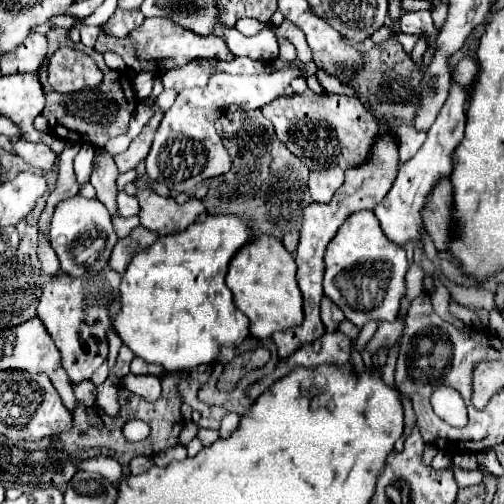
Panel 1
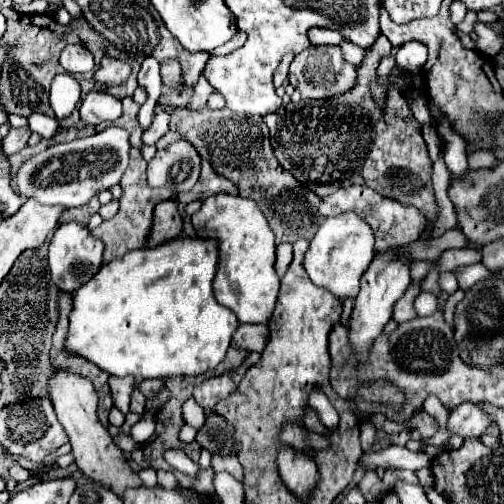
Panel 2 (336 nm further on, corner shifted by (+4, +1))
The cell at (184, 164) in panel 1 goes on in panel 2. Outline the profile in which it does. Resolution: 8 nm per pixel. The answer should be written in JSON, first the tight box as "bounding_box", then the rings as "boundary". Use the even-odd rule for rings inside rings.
{"bounding_box":[148,142,200,194],"boundary":[[[174,142],[158,150],[148,164],[148,184],[170,188],[176,194],[190,190],[200,176],[200,154],[190,142]]]}

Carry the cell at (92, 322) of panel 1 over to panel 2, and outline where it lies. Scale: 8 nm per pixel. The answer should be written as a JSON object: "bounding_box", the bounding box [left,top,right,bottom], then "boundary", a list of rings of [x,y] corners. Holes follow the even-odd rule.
{"bounding_box":[50,370,144,498],"boundary":[[[66,370],[54,372],[54,376],[50,380],[50,396],[52,396],[56,416],[70,438],[74,462],[82,474],[86,474],[94,482],[100,482],[102,486],[108,486],[110,490],[114,490],[114,494],[120,494],[120,498],[122,498],[124,490],[144,486],[140,482],[140,478],[136,476],[136,472],[130,468],[122,450],[112,442],[108,428],[100,424],[100,420],[96,416],[98,396],[94,392],[94,386],[90,386],[90,380],[76,376],[72,372],[66,372]]]}

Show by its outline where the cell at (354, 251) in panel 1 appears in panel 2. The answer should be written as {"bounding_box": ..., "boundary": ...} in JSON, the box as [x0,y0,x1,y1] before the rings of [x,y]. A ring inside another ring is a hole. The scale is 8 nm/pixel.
{"bounding_box":[302,212,374,300],"boundary":[[[346,212],[342,216],[324,220],[324,224],[318,228],[316,236],[310,242],[302,266],[316,286],[330,290],[340,300],[344,300],[354,298],[358,294],[362,262],[372,262],[372,258],[374,258],[374,234],[370,226],[366,226],[366,222],[358,218],[358,214]]]}

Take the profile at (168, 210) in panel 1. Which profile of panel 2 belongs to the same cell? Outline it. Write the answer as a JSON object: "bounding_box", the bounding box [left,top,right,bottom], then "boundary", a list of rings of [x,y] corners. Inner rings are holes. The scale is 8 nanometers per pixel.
{"bounding_box":[191,192,280,324],"boundary":[[[220,192],[218,198],[204,200],[191,221],[197,236],[218,236],[218,272],[214,278],[216,300],[230,308],[242,324],[268,324],[276,306],[280,278],[274,270],[274,234],[258,204],[250,198]]]}

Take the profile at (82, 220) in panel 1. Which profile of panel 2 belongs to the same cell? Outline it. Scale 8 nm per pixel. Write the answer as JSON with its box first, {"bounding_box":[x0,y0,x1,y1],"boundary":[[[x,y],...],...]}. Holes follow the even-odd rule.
{"bounding_box":[48,222,104,292],"boundary":[[[68,222],[62,224],[54,236],[52,242],[48,246],[48,266],[52,272],[52,280],[58,286],[58,290],[62,292],[72,292],[76,288],[80,288],[82,284],[86,284],[88,278],[92,278],[100,266],[102,266],[102,250],[104,244],[96,238],[92,238],[92,234],[88,232],[86,226],[76,224],[76,222]]]}

